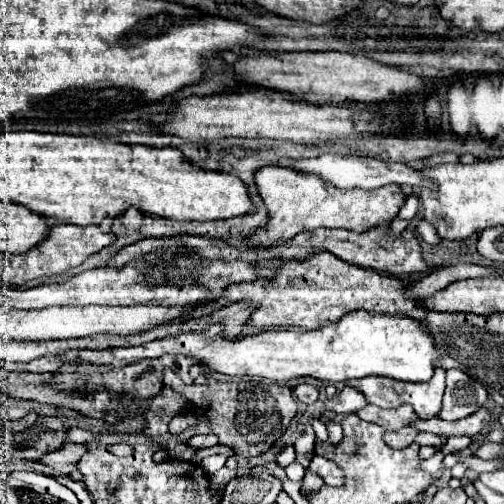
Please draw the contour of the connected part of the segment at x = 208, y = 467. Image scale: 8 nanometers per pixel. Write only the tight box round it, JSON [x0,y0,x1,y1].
[201,456,225,476]

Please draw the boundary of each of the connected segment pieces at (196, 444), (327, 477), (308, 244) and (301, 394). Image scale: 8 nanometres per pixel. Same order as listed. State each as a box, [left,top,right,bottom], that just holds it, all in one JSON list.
[[187,434,217,450],[308,455,344,486],[263,228,427,274],[295,384,319,404]]

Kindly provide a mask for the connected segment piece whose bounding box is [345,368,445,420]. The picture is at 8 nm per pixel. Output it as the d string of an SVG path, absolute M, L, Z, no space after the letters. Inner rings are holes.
M437 368L437 372L429 382L401 382L383 376L371 376L371 378L367 376L345 384L357 386L357 390L365 394L369 404L381 408L397 408L401 404L411 404L421 420L429 420L439 416L443 380L445 380L445 370Z

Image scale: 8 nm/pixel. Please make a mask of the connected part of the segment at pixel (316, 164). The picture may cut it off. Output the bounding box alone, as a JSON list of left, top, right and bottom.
[277,154,429,190]

